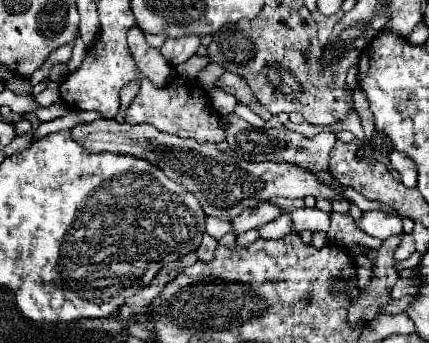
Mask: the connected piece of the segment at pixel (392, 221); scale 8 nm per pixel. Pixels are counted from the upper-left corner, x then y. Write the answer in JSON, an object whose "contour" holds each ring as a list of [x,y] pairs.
{"contour":[[[366,211],[356,221],[356,225],[358,225],[360,231],[364,231],[366,235],[376,237],[380,241],[402,233],[402,217],[388,215],[388,213],[382,213],[382,211]]]}

